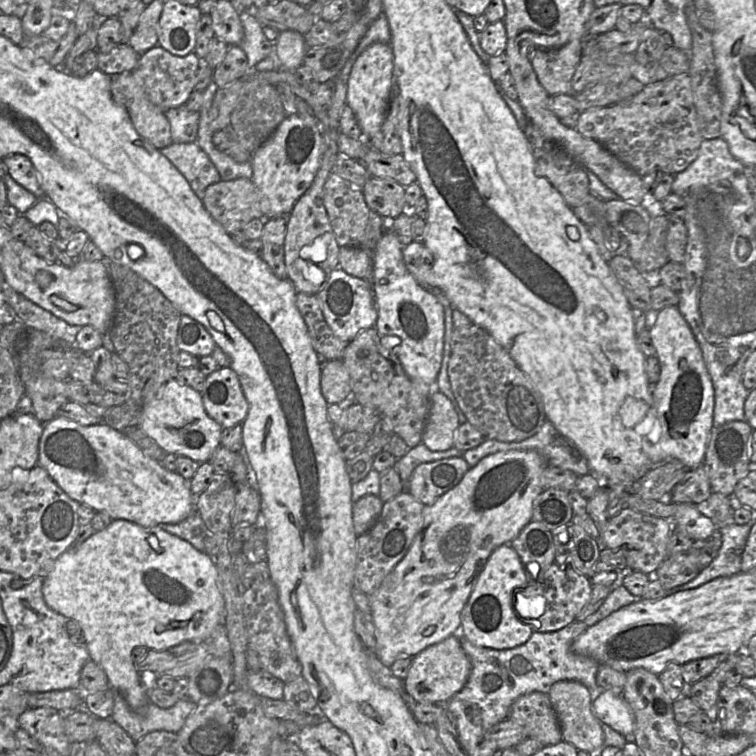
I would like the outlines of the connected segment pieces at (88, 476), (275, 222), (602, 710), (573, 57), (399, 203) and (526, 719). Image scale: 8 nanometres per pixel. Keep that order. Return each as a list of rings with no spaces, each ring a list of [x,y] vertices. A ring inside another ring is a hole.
[[[54,417],[44,424],[39,441],[38,465],[46,469],[56,484],[73,500],[86,504],[96,512],[106,512],[112,520],[124,519],[143,527],[176,524],[195,511],[195,495],[178,472],[164,468],[147,456],[133,441],[105,423],[83,426],[76,421]]]
[[[278,216],[265,220],[265,226],[261,236],[263,243],[263,254],[261,258],[280,279],[288,278],[284,248],[286,232],[287,218],[286,216]]]
[[[599,690],[594,694],[592,710],[599,721],[625,736],[627,742],[632,741],[635,719],[622,693]]]
[[[575,39],[561,47],[536,48],[530,62],[550,96],[573,94],[572,78],[582,58],[584,41]]]
[[[371,176],[362,193],[369,209],[382,216],[397,218],[406,211],[405,187],[391,178]]]
[[[536,691],[520,696],[512,704],[508,718],[522,727],[525,738],[535,739],[543,746],[563,741],[548,693]]]

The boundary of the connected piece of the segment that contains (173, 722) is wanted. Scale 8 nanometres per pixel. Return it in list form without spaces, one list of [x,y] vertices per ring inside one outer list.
[[[114,691],[111,720],[119,725],[135,742],[153,731],[177,733],[187,717],[194,711],[196,704],[190,700],[177,701],[170,708],[162,709],[147,702],[138,710],[130,708],[124,697]]]

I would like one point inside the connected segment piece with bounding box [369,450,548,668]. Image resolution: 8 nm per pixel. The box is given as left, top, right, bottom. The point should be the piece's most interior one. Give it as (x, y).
(419, 604)

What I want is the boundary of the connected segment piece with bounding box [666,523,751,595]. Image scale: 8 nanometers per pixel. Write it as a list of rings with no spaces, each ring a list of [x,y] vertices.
[[[732,523],[721,529],[722,545],[712,562],[693,580],[667,590],[666,595],[697,588],[718,577],[728,577],[741,572],[742,555],[747,543],[747,532],[751,524]]]

